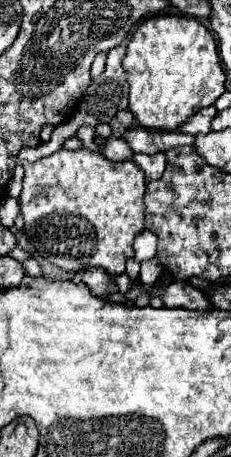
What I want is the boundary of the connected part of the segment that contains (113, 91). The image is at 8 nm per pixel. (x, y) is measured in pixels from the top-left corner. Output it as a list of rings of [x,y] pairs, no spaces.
[[[125,45],[113,47],[113,49],[109,51],[105,71],[103,71],[99,77],[95,77],[93,83],[87,87],[85,97],[83,97],[83,101],[79,103],[79,107],[77,107],[77,111],[73,113],[73,117],[71,117],[67,123],[55,127],[53,133],[51,133],[51,139],[49,139],[47,143],[41,143],[41,145],[35,147],[35,149],[23,149],[23,151],[19,153],[19,161],[21,161],[21,163],[25,163],[25,161],[35,161],[35,159],[41,159],[41,157],[47,157],[47,155],[59,151],[61,145],[63,145],[63,141],[65,141],[67,137],[75,135],[81,125],[97,127],[99,123],[109,123],[119,111],[123,111],[123,109],[129,107],[129,85],[127,85],[127,79],[125,79],[125,71],[123,71],[123,67],[121,67],[123,57],[125,57]]]

